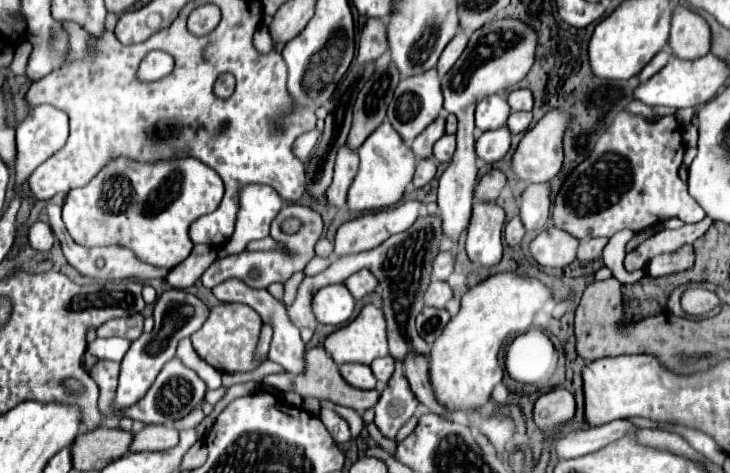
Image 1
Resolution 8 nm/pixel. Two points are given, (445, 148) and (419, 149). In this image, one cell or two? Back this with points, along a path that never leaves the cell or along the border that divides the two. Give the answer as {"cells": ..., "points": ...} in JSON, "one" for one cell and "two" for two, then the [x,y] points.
{"cells":"two","points":[[433,158],[435,144],[439,141],[439,138],[441,138],[441,136],[444,136],[446,133]]}

